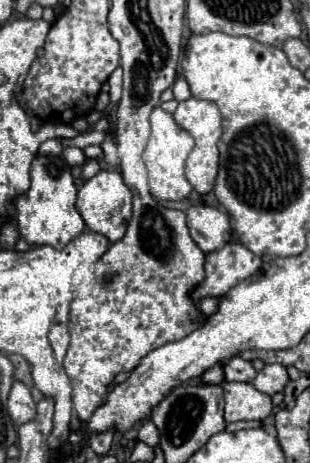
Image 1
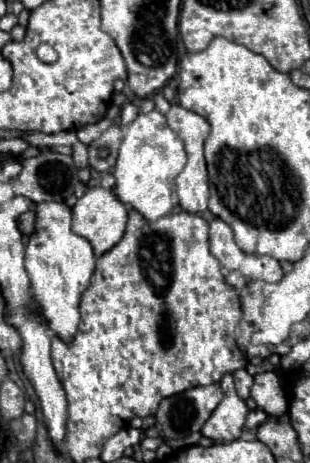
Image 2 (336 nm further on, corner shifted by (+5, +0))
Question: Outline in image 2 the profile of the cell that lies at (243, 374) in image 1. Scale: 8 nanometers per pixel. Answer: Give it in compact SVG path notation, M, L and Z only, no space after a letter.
M242 368L242 370L236 370L236 372L234 372L234 382L236 382L236 392L238 392L238 396L240 396L242 400L246 400L254 378Z

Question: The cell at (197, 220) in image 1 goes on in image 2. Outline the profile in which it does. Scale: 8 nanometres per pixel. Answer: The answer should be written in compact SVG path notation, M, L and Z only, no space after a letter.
M214 218L210 222L210 252L226 270L236 270L244 258L244 252L234 242L232 228L220 218Z

